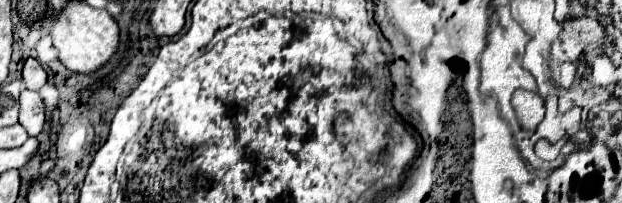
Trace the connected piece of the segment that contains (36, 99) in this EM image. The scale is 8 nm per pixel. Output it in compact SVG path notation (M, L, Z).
M23 90L19 94L19 124L29 136L37 136L45 124L45 104L39 92Z

